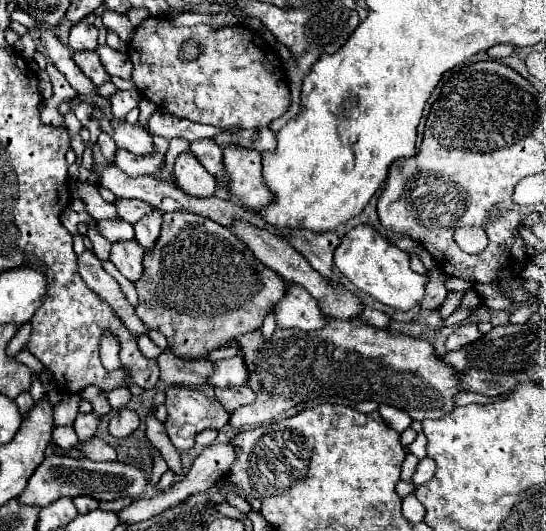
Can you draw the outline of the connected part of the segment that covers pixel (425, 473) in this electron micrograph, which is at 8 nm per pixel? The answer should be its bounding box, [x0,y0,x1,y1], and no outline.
[412,457,436,489]

